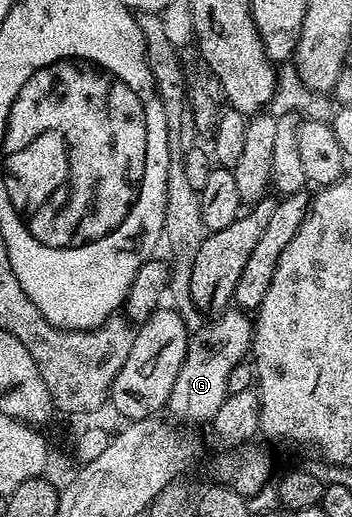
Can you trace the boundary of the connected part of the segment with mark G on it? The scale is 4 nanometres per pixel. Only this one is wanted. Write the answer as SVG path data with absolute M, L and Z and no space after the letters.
M228 308L212 322L215 322L212 326L204 324L190 335L181 372L177 372L177 380L173 384L173 392L166 405L166 409L171 410L172 419L210 423L217 408L221 408L229 393L227 388L229 372L233 372L233 368L237 368L248 357L253 322L244 311Z

